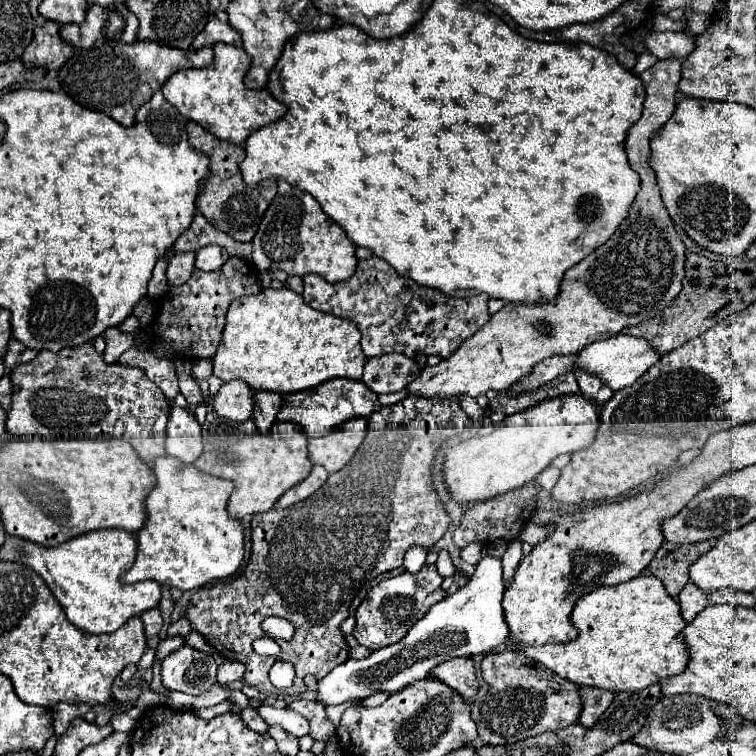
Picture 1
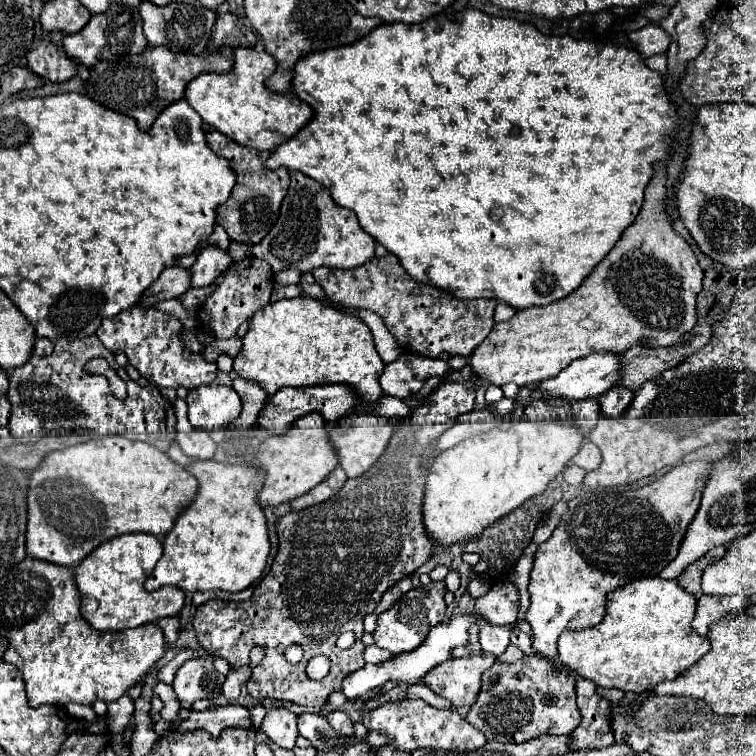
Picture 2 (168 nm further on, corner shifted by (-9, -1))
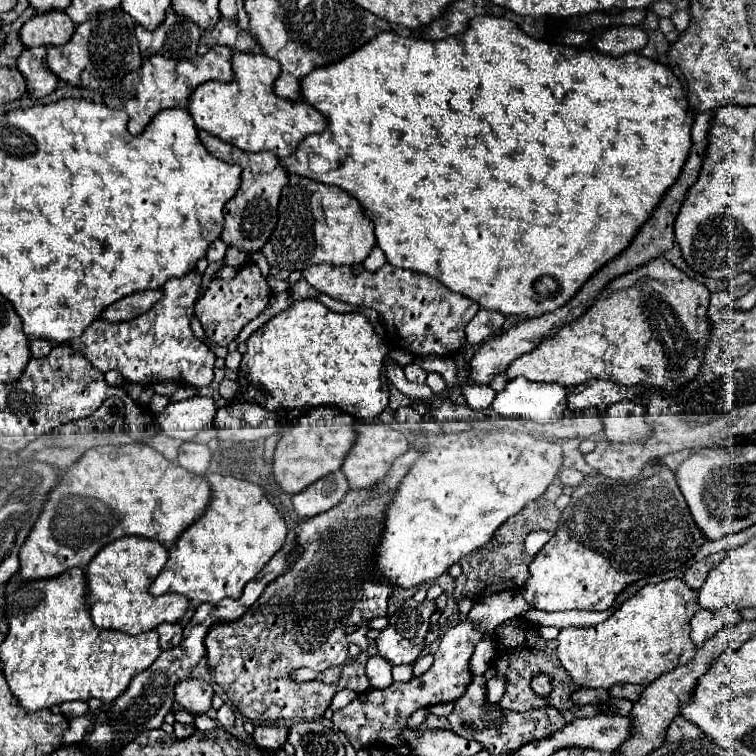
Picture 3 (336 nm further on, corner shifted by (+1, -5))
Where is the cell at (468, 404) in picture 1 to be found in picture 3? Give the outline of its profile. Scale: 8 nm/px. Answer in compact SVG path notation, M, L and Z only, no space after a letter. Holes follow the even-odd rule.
M408 364L404 368L404 374L410 382L416 382L416 384L424 384L426 382L426 370L422 370L418 364Z

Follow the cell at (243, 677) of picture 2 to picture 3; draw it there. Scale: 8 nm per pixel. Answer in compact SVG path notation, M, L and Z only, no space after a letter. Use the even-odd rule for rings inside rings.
M224 704L224 706L218 710L218 722L222 724L222 728L224 728L224 730L230 730L230 728L234 728L234 726L236 726L236 724L234 724L234 720L236 720L236 718L234 718L234 714L232 714L230 706L226 706L226 704Z

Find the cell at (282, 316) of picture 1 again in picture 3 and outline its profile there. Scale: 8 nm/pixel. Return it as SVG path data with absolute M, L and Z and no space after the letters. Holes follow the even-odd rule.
M300 300L294 302L286 312L274 316L260 330L256 330L248 342L248 350L242 358L240 370L244 372L250 388L248 400L264 406L266 410L294 410L294 408L312 408L312 406L338 406L344 412L372 422L388 406L390 392L386 390L386 380L382 380L384 356L388 354L388 342L374 332L370 320L358 312L338 314L328 310L318 300Z

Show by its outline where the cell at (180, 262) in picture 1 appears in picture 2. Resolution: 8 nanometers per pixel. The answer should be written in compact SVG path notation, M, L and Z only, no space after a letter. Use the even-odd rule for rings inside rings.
M172 266L166 268L160 278L146 290L146 296L142 296L140 306L152 306L154 302L160 300L170 300L170 298L180 298L192 284L192 274L186 268Z

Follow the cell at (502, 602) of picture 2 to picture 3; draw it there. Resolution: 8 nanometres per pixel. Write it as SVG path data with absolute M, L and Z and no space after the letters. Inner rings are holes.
M460 622L452 626L440 640L440 646L434 654L434 662L430 670L418 678L412 678L410 682L394 682L388 688L382 690L366 690L356 696L354 702L344 706L342 710L334 712L334 726L344 732L350 740L350 744L360 750L360 748L400 748L404 746L402 740L402 728L406 728L408 716L418 710L418 708L428 708L434 704L444 704L444 702L456 702L466 686L472 682L468 660L472 656L474 644L482 638L482 634L476 630L474 622Z

